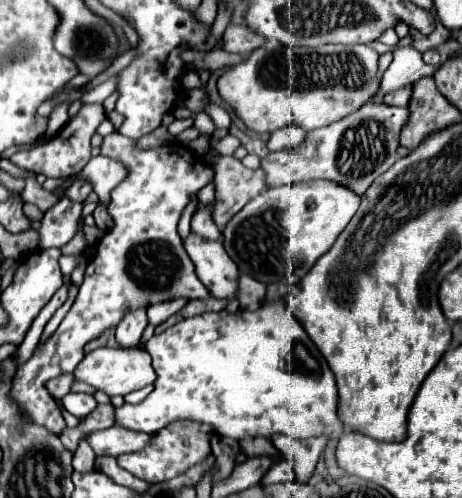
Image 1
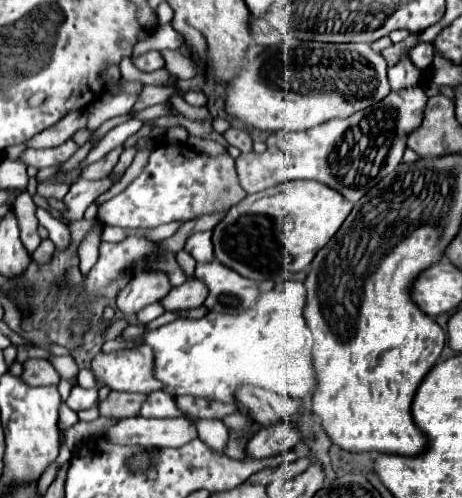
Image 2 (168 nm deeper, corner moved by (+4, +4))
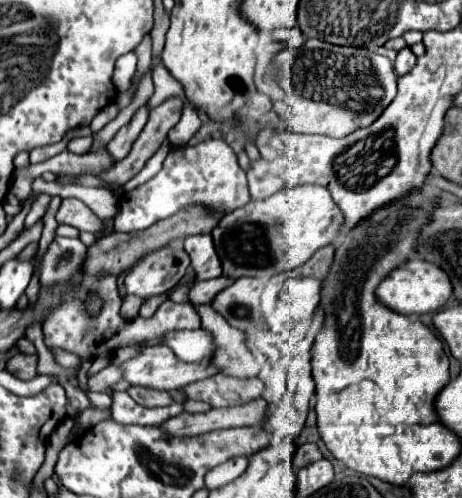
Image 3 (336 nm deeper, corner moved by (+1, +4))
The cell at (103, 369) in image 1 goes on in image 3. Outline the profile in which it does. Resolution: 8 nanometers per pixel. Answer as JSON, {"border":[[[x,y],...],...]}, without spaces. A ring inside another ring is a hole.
{"border":[[[163,345],[145,347],[133,359],[119,363],[119,369],[123,373],[123,381],[127,381],[129,385],[141,385],[141,387],[151,387],[151,389],[159,389],[159,391],[181,389],[187,383],[193,383],[193,381],[199,381],[199,379],[205,379],[205,377],[211,377],[211,375],[219,373],[219,369],[215,365],[199,367],[199,365],[193,365],[193,363],[179,361],[179,359],[175,359],[175,355],[171,355],[169,347],[163,347]]]}

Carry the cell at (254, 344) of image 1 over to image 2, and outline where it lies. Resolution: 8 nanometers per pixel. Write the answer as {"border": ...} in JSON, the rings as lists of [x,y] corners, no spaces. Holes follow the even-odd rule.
{"border":[[[282,281],[272,291],[262,293],[254,305],[254,323],[252,323],[252,309],[240,315],[224,315],[210,311],[204,319],[176,319],[168,325],[158,329],[146,329],[144,325],[130,325],[124,329],[122,337],[132,341],[142,341],[154,349],[156,357],[156,379],[166,383],[166,393],[172,397],[180,395],[194,395],[224,403],[236,403],[234,391],[248,383],[258,385],[288,397],[310,399],[314,391],[314,369],[310,359],[312,349],[312,333],[304,321],[302,309],[306,305],[306,289],[300,281]]]}

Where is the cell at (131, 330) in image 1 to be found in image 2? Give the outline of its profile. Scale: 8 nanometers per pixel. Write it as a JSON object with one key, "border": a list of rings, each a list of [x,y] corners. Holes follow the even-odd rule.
{"border":[[[146,271],[128,281],[128,287],[124,287],[124,291],[116,297],[116,305],[128,319],[142,307],[160,301],[168,295],[168,289],[172,289],[172,283],[164,271]]]}

